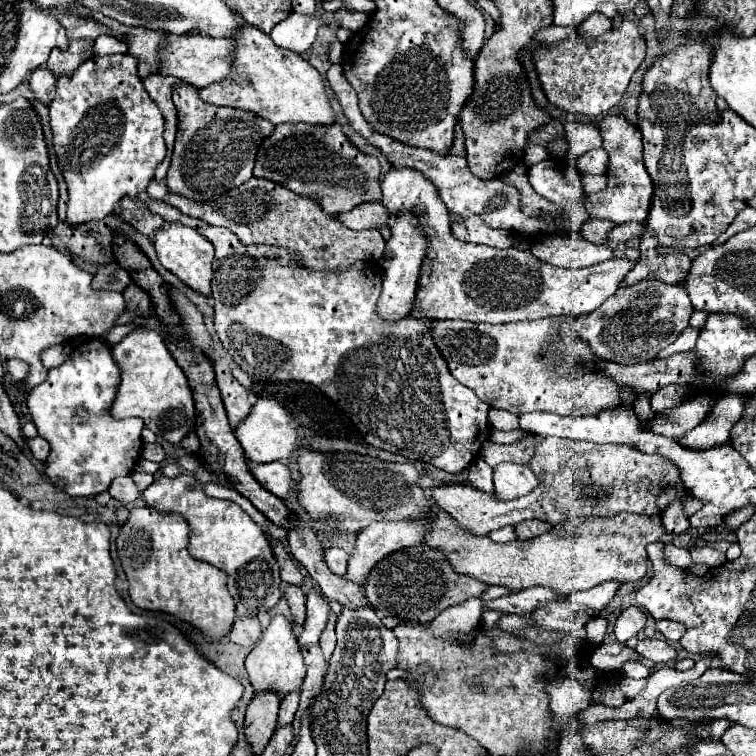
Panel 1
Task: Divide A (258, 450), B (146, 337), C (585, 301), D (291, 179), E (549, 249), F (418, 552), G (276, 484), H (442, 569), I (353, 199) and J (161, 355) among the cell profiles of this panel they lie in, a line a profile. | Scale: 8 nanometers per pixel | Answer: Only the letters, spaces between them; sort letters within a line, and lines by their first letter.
A
B J
C
D I
E
F H
G

